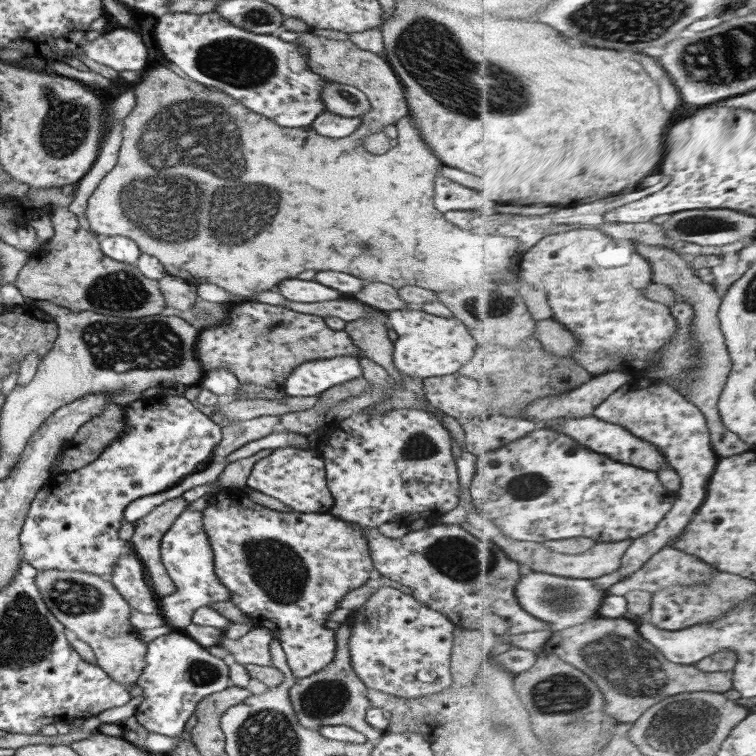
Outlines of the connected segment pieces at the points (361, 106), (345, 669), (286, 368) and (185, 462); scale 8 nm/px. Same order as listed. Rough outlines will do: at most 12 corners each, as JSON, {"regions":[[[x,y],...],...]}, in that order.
{"regions":[[[339,83],[321,89],[327,111],[361,118],[371,107],[363,92]],[[349,628],[333,659],[297,679],[287,698],[301,726],[348,726],[377,746],[367,686],[349,664]],[[250,299],[199,330],[203,373],[283,390],[299,364],[362,356],[320,316]],[[140,396],[93,462],[51,474],[18,535],[35,570],[107,579],[132,500],[210,462],[220,427]]]}

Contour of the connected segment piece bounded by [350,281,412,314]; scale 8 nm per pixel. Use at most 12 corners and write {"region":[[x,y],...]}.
{"region":[[365,281],[350,297],[385,314],[412,308],[395,289]]}

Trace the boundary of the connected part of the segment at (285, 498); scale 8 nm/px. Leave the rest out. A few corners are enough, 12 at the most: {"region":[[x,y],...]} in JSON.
{"region":[[272,449],[246,486],[297,513],[333,499],[318,452]]}

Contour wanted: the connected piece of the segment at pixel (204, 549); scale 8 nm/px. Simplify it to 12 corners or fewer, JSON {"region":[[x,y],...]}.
{"region":[[186,508],[160,541],[175,592],[158,614],[181,631],[193,611],[229,600],[201,520]]}

